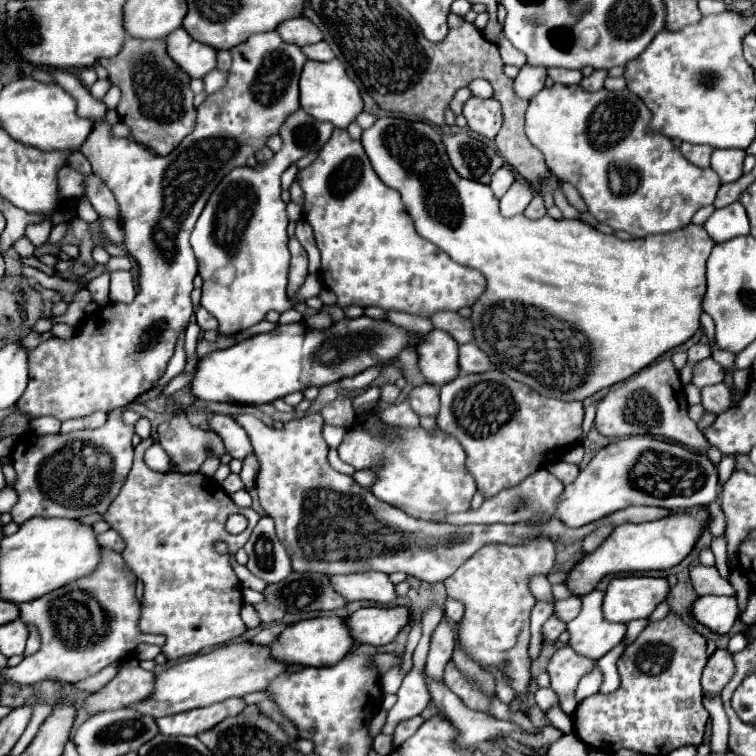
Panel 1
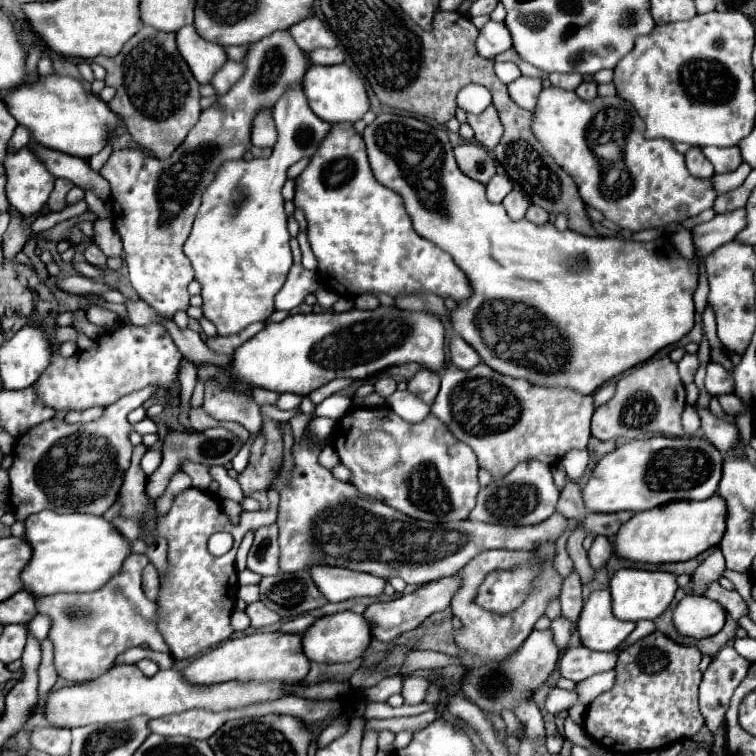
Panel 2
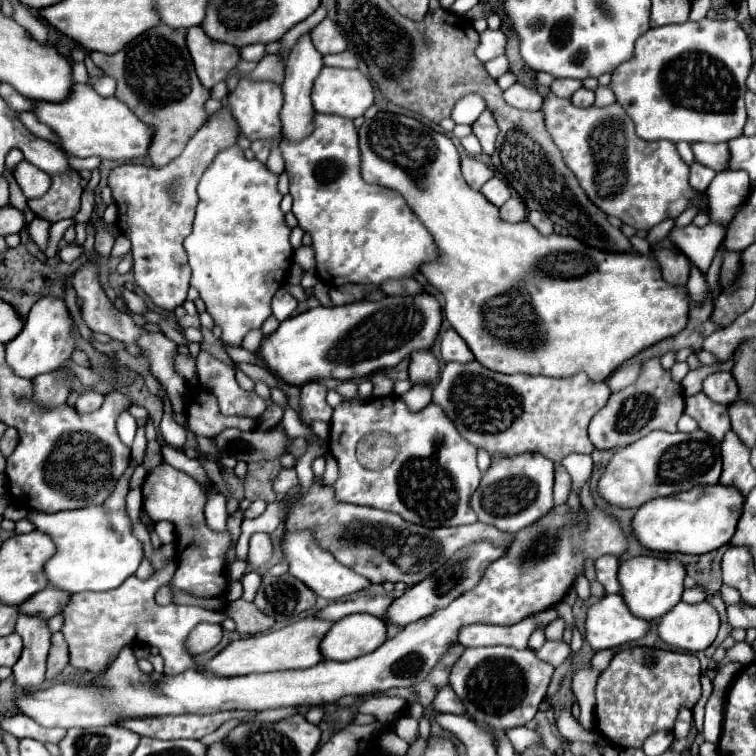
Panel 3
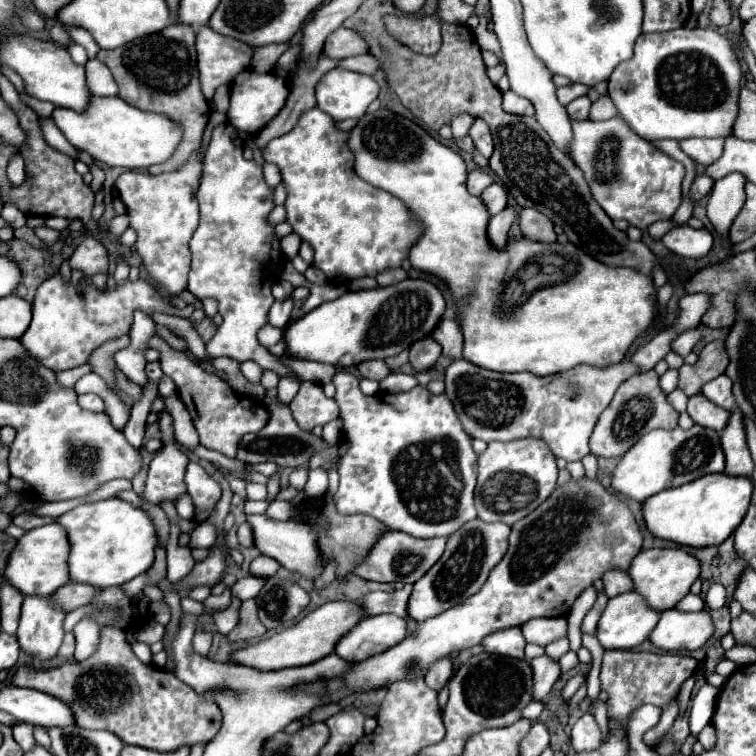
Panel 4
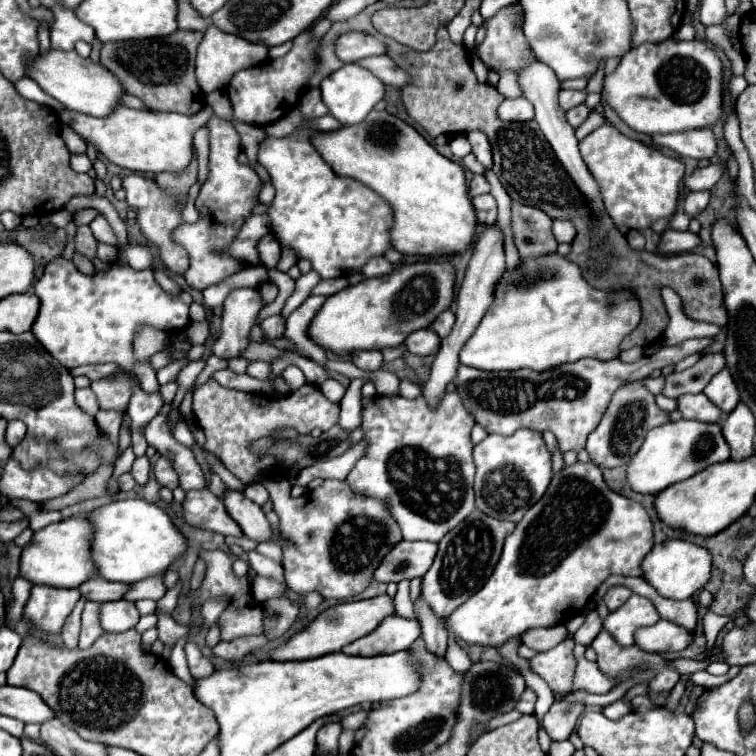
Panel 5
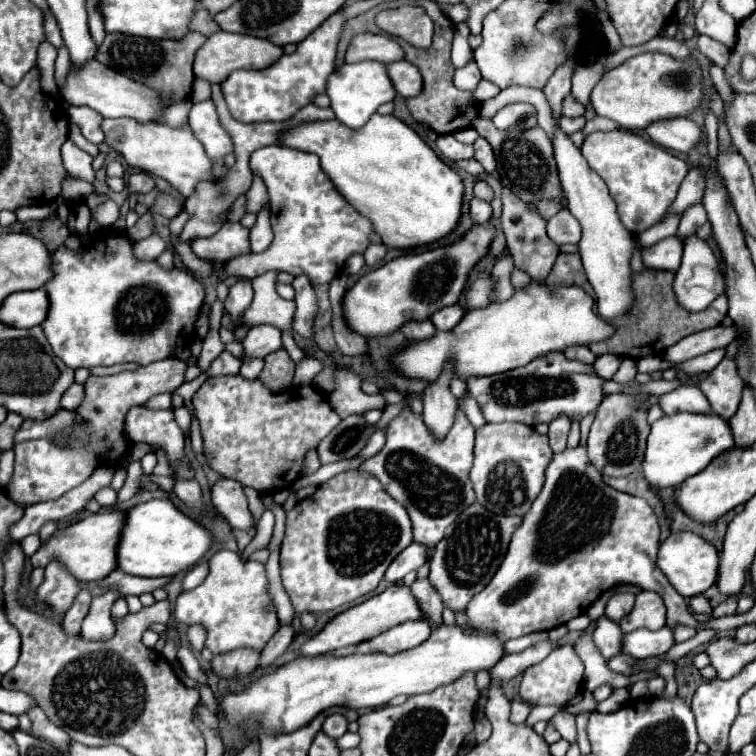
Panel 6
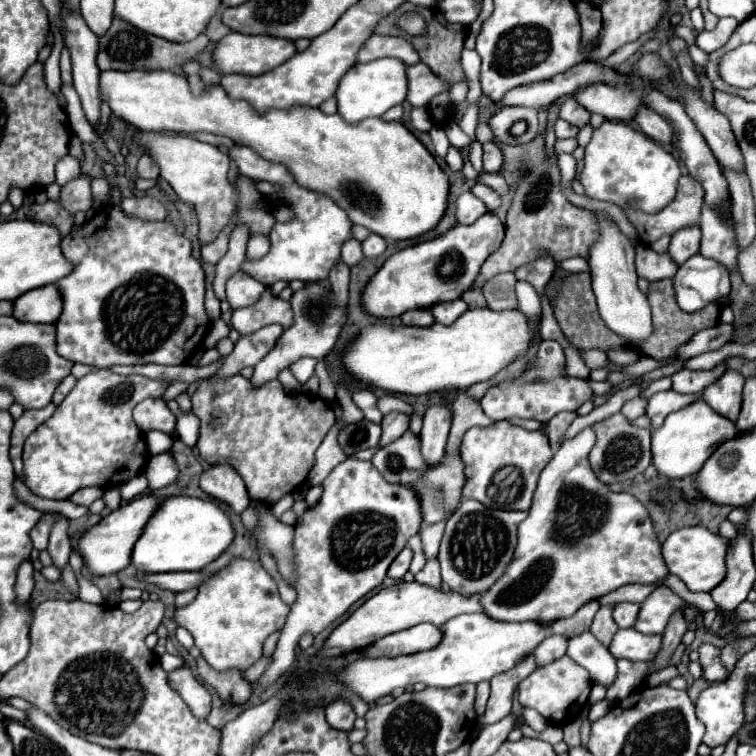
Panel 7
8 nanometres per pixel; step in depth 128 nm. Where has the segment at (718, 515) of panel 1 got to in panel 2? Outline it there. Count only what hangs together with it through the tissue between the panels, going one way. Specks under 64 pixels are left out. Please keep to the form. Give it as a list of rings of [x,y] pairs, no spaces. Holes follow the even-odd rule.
[[[716,550],[712,556],[708,556],[694,572],[694,578],[692,578],[692,594],[704,594],[706,588],[714,582],[718,582],[724,574],[724,556],[720,550]]]

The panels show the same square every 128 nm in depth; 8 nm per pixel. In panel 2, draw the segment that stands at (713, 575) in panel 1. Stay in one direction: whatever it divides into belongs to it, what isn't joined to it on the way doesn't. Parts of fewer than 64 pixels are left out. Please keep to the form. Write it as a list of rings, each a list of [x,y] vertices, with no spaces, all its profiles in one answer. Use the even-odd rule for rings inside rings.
[[[712,584],[704,596],[710,600],[716,600],[736,622],[742,616],[748,616],[748,606],[736,590],[724,590],[720,584]]]

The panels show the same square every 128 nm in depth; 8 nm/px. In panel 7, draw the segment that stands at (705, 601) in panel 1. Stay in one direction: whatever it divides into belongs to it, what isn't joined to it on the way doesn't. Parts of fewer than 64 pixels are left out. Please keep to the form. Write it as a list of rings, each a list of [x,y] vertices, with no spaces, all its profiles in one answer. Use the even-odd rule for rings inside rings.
[[[630,628],[630,630],[618,630],[608,650],[616,660],[626,658],[630,662],[650,662],[660,650],[660,644],[662,636],[658,634],[644,636],[642,632]]]

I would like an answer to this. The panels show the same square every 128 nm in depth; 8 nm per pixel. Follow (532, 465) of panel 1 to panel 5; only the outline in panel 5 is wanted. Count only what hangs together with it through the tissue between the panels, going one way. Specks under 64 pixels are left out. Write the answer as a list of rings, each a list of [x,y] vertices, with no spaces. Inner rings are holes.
[[[690,338],[676,346],[660,346],[656,354],[642,358],[634,364],[624,364],[618,358],[602,362],[596,358],[580,358],[572,364],[550,368],[548,372],[532,372],[528,368],[516,372],[484,372],[478,368],[460,366],[454,384],[464,400],[466,410],[474,416],[486,432],[510,436],[518,428],[530,428],[536,432],[552,430],[562,452],[580,452],[586,446],[588,434],[598,426],[612,394],[628,380],[642,380],[656,368],[672,366],[690,354],[702,354],[714,338]]]

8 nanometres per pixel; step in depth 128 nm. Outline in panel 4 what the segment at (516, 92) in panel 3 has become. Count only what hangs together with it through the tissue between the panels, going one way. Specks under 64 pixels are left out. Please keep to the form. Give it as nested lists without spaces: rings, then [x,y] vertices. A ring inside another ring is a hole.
[[[508,90],[504,92],[504,102],[502,102],[502,108],[510,114],[518,114],[518,116],[534,116],[534,108],[532,108],[532,102],[526,100],[526,98],[520,98],[516,92]]]

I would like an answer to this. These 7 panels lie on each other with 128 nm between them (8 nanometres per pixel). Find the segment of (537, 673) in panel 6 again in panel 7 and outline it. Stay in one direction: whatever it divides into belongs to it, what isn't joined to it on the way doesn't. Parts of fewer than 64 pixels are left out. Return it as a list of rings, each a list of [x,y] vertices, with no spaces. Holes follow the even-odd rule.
[[[562,656],[560,660],[554,660],[548,666],[534,670],[526,680],[518,684],[518,702],[524,708],[538,710],[552,724],[566,724],[582,712],[582,708],[588,702],[590,690],[592,690],[592,680],[588,670],[576,664],[570,656]]]

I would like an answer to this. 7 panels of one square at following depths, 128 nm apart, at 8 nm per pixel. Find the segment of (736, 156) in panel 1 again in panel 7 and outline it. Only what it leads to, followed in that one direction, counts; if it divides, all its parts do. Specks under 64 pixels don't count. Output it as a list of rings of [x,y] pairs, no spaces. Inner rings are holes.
[[[648,106],[640,108],[640,112],[636,114],[636,124],[640,126],[640,130],[648,138],[652,138],[656,142],[660,142],[660,144],[670,144],[672,142],[670,124],[660,114],[656,114],[652,108],[648,108]]]

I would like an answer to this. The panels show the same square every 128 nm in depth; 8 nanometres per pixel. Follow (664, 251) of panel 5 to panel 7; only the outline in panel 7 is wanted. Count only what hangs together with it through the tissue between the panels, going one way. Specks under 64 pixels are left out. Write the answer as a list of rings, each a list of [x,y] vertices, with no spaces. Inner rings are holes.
[[[636,246],[636,270],[638,276],[648,282],[658,282],[664,278],[674,278],[676,264],[672,262],[670,254],[656,254],[648,246]]]

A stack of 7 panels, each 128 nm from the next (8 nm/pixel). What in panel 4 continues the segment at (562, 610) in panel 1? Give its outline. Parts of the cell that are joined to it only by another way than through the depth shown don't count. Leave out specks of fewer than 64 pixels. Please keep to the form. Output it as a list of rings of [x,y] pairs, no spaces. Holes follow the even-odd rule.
[[[538,656],[530,662],[532,670],[534,670],[534,702],[540,702],[544,696],[548,696],[548,692],[552,690],[554,682],[560,676],[560,666],[556,662],[552,662],[548,656]]]

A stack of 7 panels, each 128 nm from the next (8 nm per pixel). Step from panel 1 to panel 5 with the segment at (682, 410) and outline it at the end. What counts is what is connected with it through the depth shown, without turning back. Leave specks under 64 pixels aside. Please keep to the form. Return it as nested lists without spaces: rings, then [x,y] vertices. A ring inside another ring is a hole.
[[[638,382],[626,384],[622,386],[610,400],[602,420],[598,422],[598,428],[590,432],[588,442],[586,442],[586,450],[590,454],[590,460],[596,466],[606,466],[606,468],[618,468],[618,466],[626,466],[628,460],[632,460],[632,456],[640,450],[642,440],[646,436],[648,430],[666,424],[668,412],[660,410],[654,402],[654,396]]]

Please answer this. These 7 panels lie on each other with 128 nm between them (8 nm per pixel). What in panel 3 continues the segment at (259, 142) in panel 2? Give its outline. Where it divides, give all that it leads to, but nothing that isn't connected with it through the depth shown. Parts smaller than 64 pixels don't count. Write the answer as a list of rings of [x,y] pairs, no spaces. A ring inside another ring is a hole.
[[[244,78],[238,82],[236,90],[230,92],[228,96],[228,106],[234,114],[234,120],[238,120],[238,126],[242,130],[242,134],[246,134],[252,142],[254,140],[274,140],[274,144],[278,144],[278,136],[282,130],[280,124],[280,108],[284,104],[284,96],[282,96],[282,88],[276,86],[274,82],[264,82],[264,80],[250,80]],[[272,150],[272,152],[270,152],[270,158],[268,158],[266,166],[268,166],[268,170],[274,172],[274,174],[282,174],[282,172],[284,172],[284,160],[280,158],[280,152],[278,152],[278,150]]]

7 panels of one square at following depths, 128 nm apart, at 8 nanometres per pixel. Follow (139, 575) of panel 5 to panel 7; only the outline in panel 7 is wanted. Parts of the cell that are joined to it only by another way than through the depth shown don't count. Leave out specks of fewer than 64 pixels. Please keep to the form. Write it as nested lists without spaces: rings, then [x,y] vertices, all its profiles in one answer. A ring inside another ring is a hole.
[[[172,496],[146,524],[136,542],[132,564],[146,573],[192,572],[202,570],[216,560],[234,540],[234,526],[228,514],[212,500]]]

